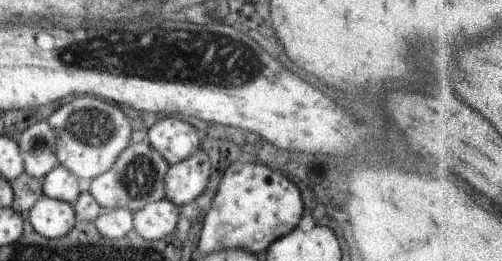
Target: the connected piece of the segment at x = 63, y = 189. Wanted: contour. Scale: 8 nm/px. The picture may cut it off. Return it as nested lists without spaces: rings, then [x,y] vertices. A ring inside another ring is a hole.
[[[57,164],[43,179],[43,194],[73,203],[80,192],[79,178],[64,165]]]

